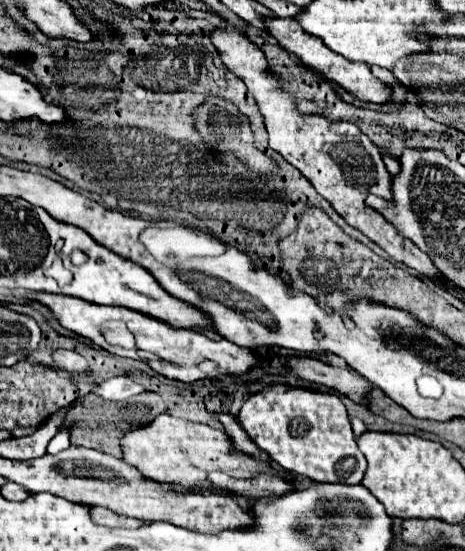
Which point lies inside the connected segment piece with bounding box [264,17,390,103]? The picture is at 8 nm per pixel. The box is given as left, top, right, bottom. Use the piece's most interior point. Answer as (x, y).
(358, 79)

